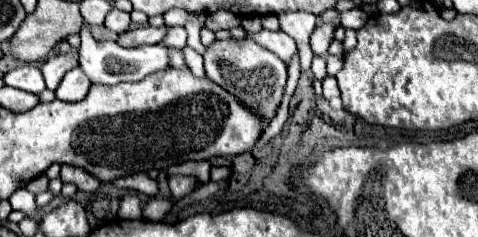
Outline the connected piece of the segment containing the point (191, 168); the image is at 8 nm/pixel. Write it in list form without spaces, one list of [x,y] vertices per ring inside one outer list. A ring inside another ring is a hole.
[[[207,160],[205,162],[185,162],[179,166],[167,168],[167,178],[183,174],[183,176],[193,176],[205,184],[205,182],[209,182],[209,170],[211,170],[211,164]]]

